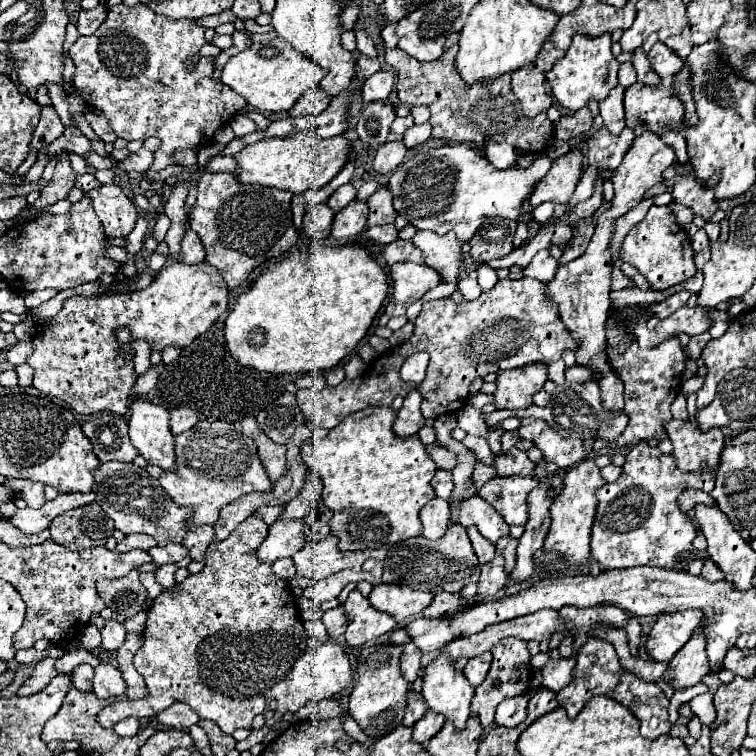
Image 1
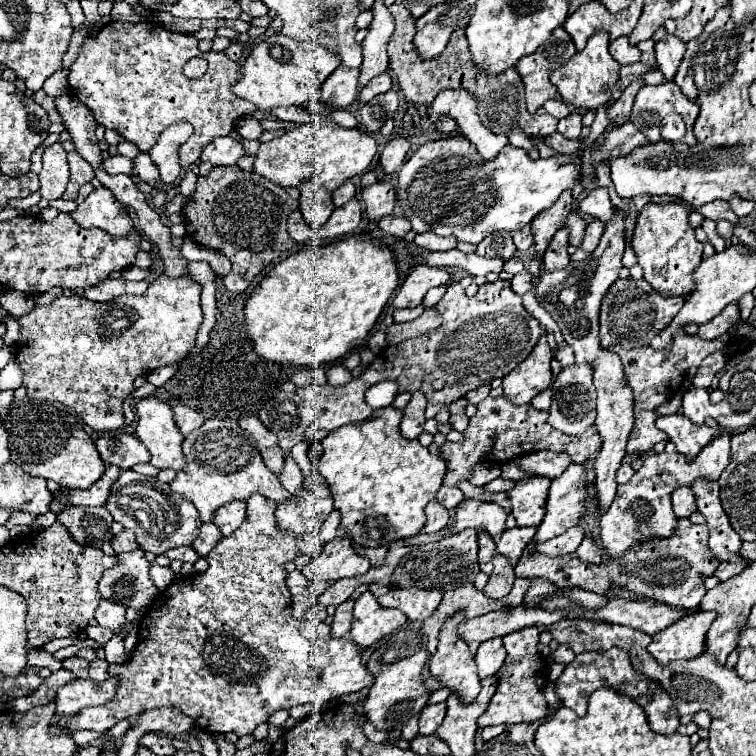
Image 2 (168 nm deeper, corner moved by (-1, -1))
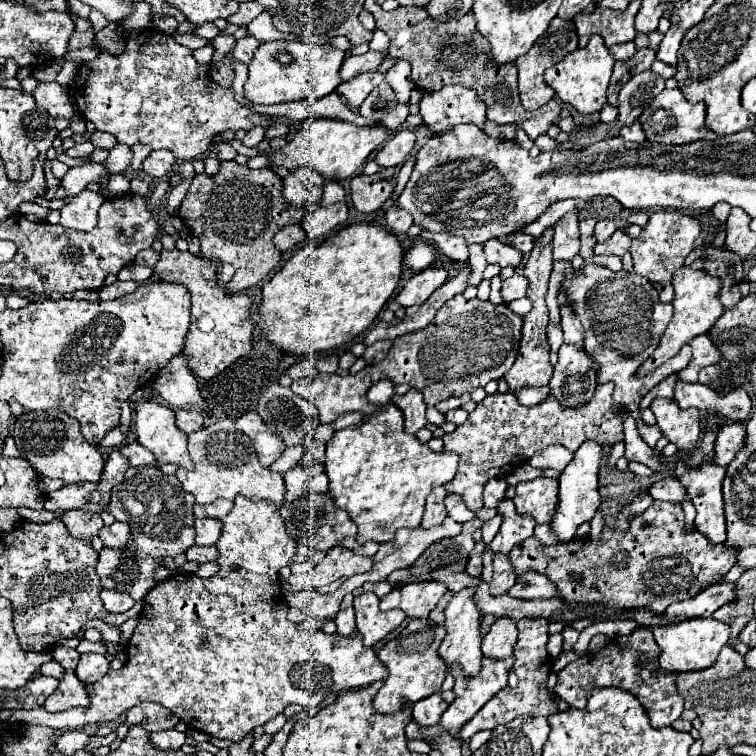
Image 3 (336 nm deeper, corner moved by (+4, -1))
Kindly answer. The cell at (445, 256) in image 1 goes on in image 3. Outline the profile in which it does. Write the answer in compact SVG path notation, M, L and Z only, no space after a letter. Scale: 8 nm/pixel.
M423 231L421 239L427 243L435 243L447 257L451 257L453 261L465 263L469 257L469 249L463 237L455 237L449 233L431 233L431 231Z

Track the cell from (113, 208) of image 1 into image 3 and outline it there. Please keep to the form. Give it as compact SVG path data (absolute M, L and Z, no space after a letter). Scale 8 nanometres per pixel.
M81 191L59 209L61 225L77 231L91 231L97 225L97 211L105 199L95 191Z

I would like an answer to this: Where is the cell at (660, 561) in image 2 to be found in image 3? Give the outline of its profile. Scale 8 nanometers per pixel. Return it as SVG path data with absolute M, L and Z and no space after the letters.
M655 501L643 515L631 519L627 531L615 531L613 527L605 527L601 531L599 541L587 539L571 539L567 543L543 545L537 537L527 537L523 543L517 543L511 553L511 563L515 573L537 571L547 575L551 583L555 583L559 597L571 603L601 603L611 609L641 609L647 607L653 613L663 613L671 603L695 597L699 591L707 589L713 583L719 583L723 575L735 565L735 551L725 545L713 545L699 531L685 533L683 531L683 509L677 503Z

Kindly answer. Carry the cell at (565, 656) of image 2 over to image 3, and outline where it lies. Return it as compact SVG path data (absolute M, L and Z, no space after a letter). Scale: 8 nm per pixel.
M565 627L563 629L563 651L571 651L573 645L575 645L575 641L577 641L577 637L579 637L579 631L577 629Z

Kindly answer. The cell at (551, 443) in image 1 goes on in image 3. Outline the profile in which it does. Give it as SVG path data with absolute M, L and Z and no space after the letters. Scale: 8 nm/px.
M599 383L595 389L595 395L591 397L591 401L587 405L583 405L581 409L575 407L563 407L563 403L559 403L557 399L551 399L551 395L535 405L535 407L525 407L521 405L513 393L495 393L495 395L487 395L481 403L477 403L475 411L469 413L467 421L463 425L457 427L455 433L451 435L443 435L445 441L445 451L453 451L457 453L459 459L459 471L457 477L445 485L447 493L455 493L461 495L465 505L471 511L477 511L483 507L483 487L489 479L505 479L507 475L511 475L519 465L527 463L527 459L531 459L531 455L535 451L541 451L549 445L563 445L569 451L577 451L585 441L597 441L603 445L615 445L619 441L623 441L623 419L625 419L625 411L613 403L611 399L613 395L613 383Z

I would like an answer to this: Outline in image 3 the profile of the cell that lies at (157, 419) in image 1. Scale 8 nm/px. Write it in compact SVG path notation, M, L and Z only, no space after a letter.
M153 401L135 405L135 429L137 441L155 455L157 463L175 463L191 469L187 435L175 425L173 409Z

